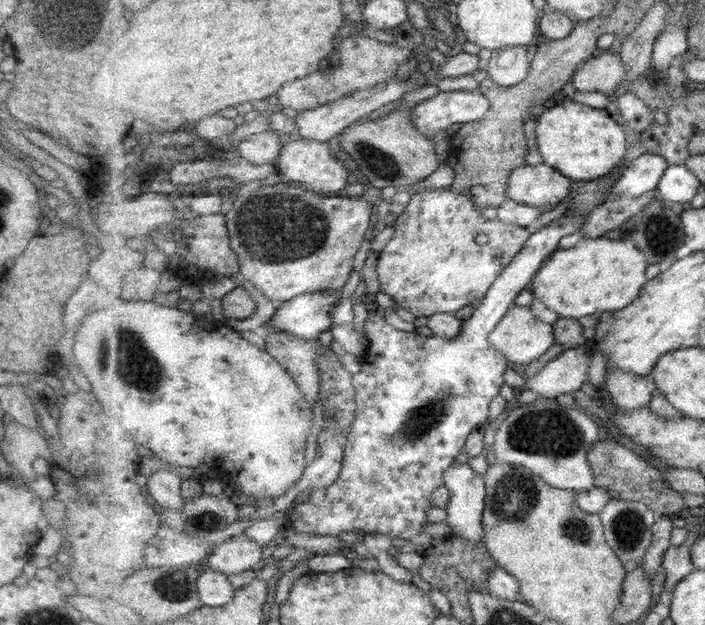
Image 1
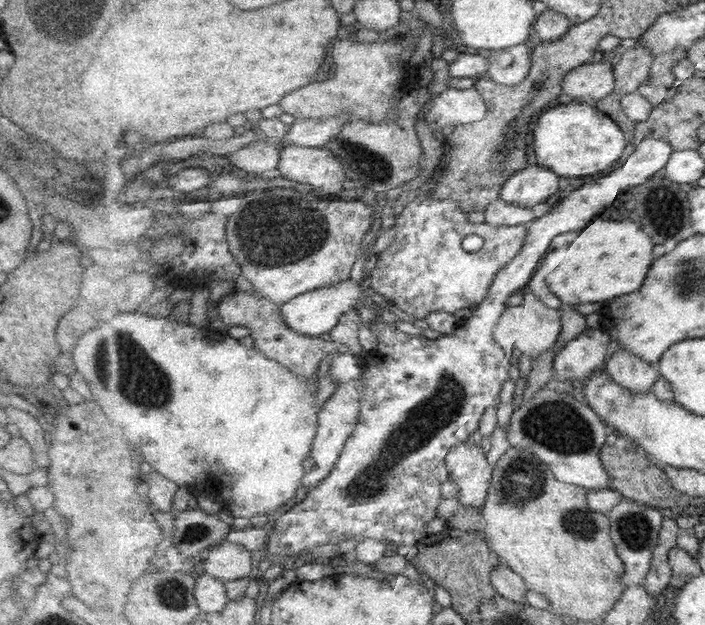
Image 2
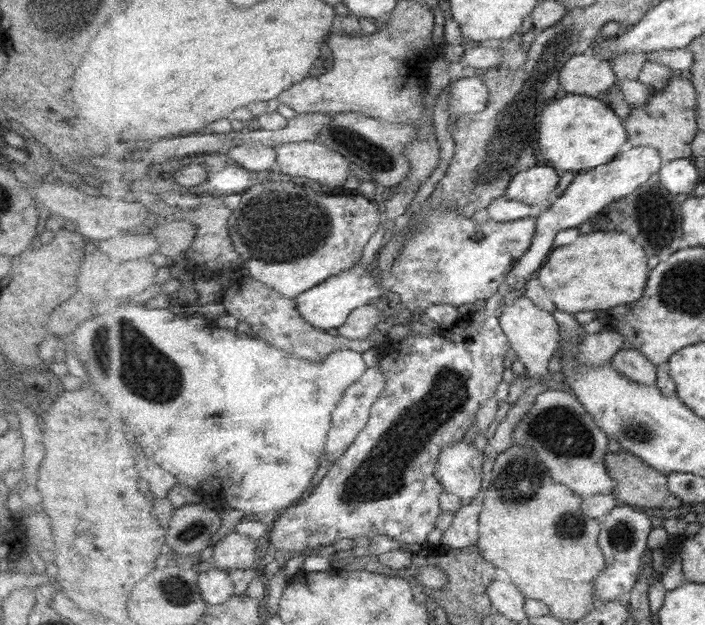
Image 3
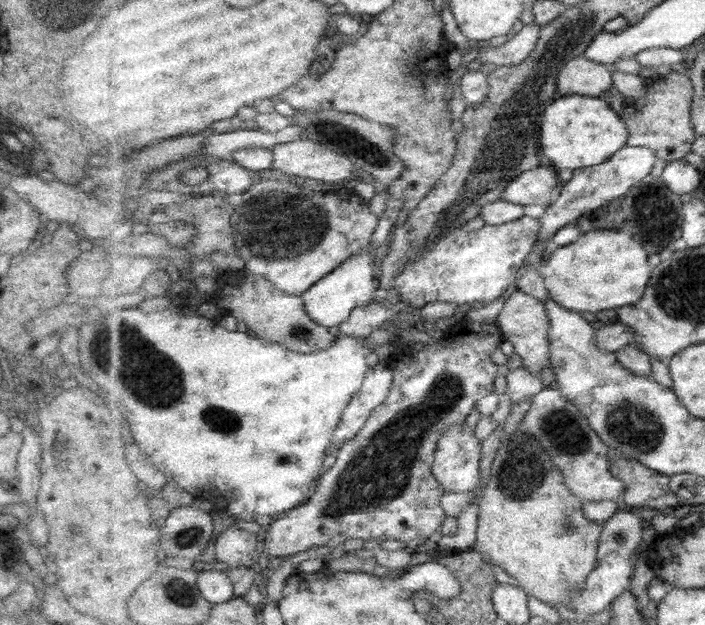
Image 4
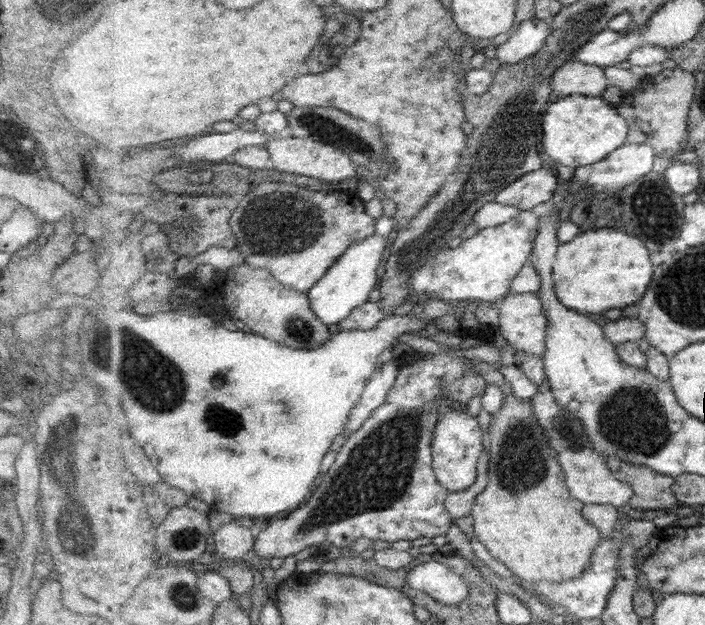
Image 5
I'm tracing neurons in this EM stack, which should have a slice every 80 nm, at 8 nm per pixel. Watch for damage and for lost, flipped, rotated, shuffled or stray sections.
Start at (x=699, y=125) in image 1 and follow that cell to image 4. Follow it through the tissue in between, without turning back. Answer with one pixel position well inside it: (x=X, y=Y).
(x=663, y=120)

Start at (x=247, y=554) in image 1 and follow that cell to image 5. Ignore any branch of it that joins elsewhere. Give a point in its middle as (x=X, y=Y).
(x=232, y=541)

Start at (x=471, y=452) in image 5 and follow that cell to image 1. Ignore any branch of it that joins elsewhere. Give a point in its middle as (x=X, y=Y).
(x=468, y=489)

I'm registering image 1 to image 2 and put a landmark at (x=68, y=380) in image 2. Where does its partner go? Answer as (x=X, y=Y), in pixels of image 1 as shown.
(x=65, y=368)

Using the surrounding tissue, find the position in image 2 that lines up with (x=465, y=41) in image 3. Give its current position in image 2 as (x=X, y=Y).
(x=465, y=48)

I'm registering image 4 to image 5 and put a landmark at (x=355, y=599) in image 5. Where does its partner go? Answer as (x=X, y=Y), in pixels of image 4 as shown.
(x=355, y=599)

